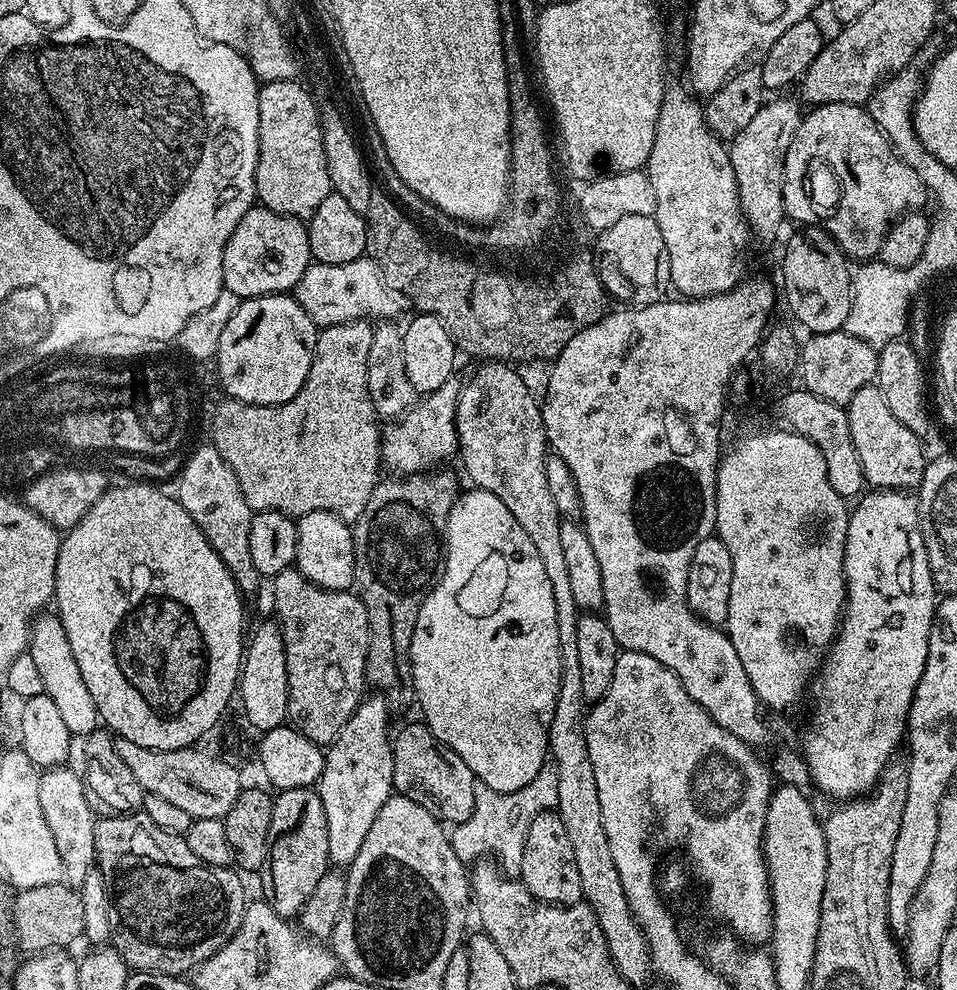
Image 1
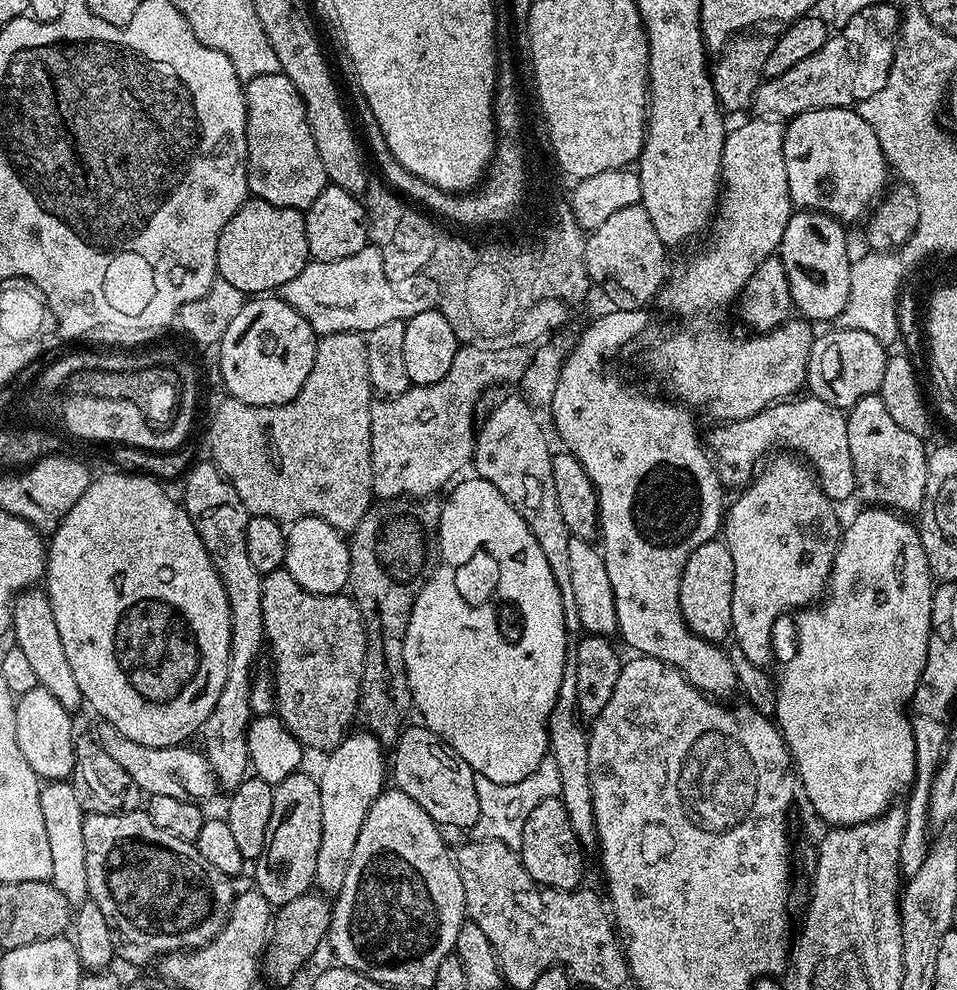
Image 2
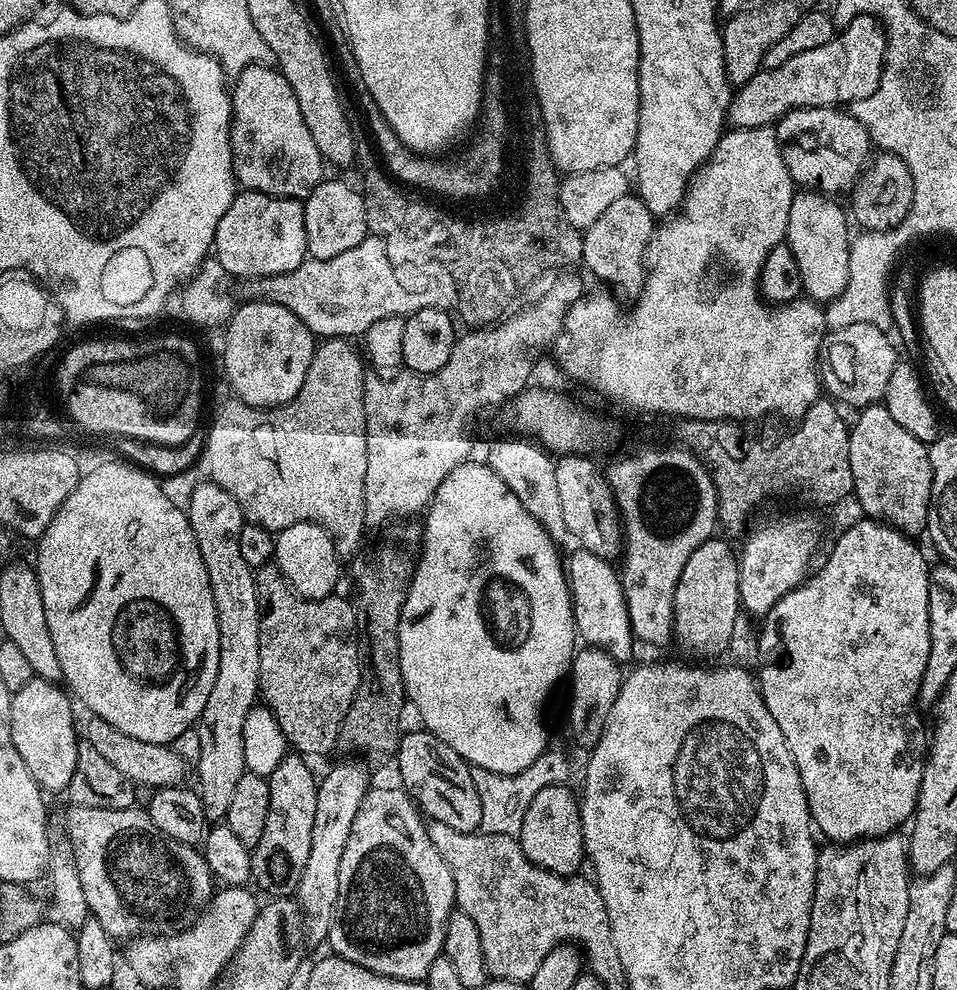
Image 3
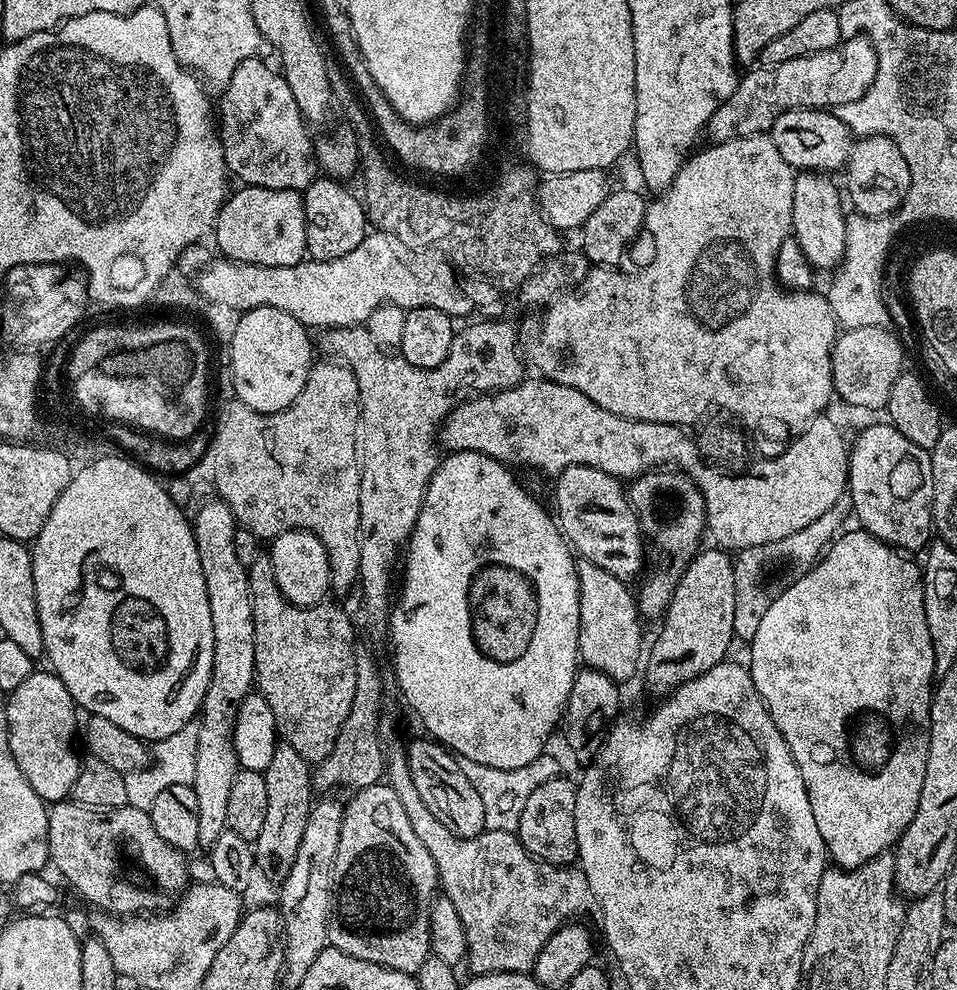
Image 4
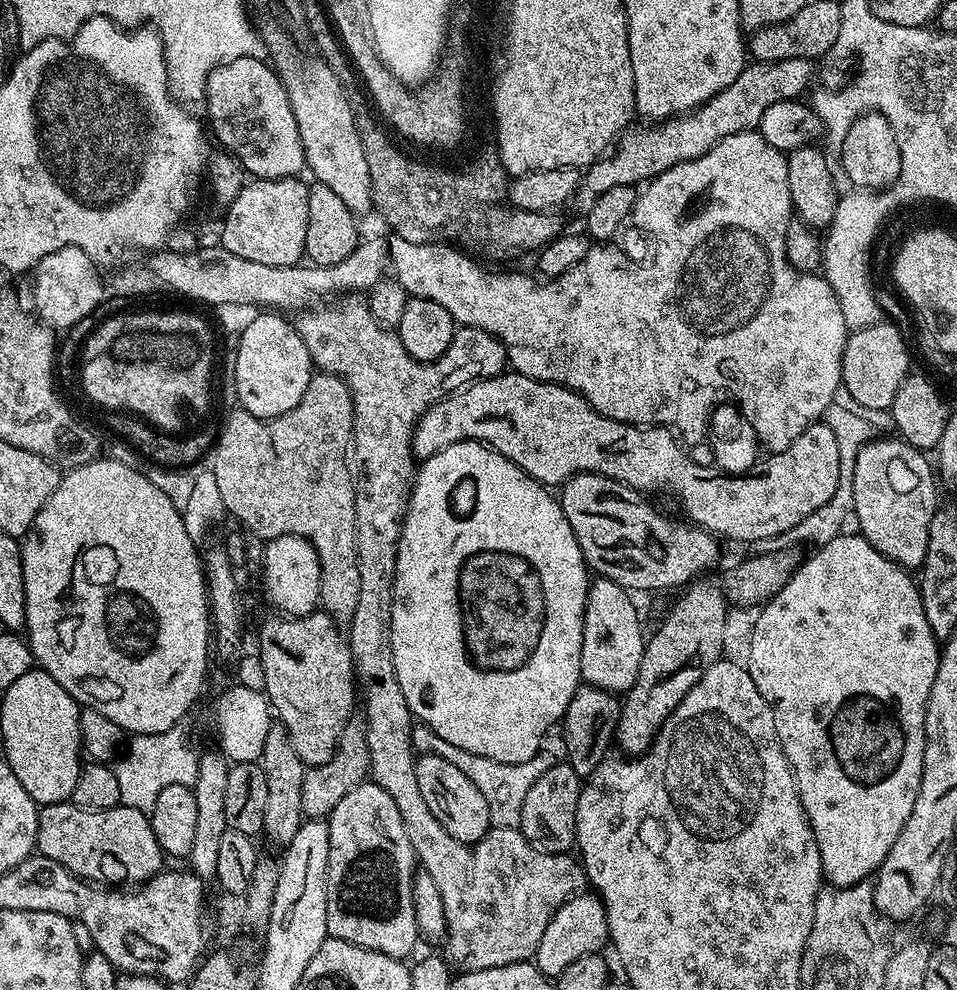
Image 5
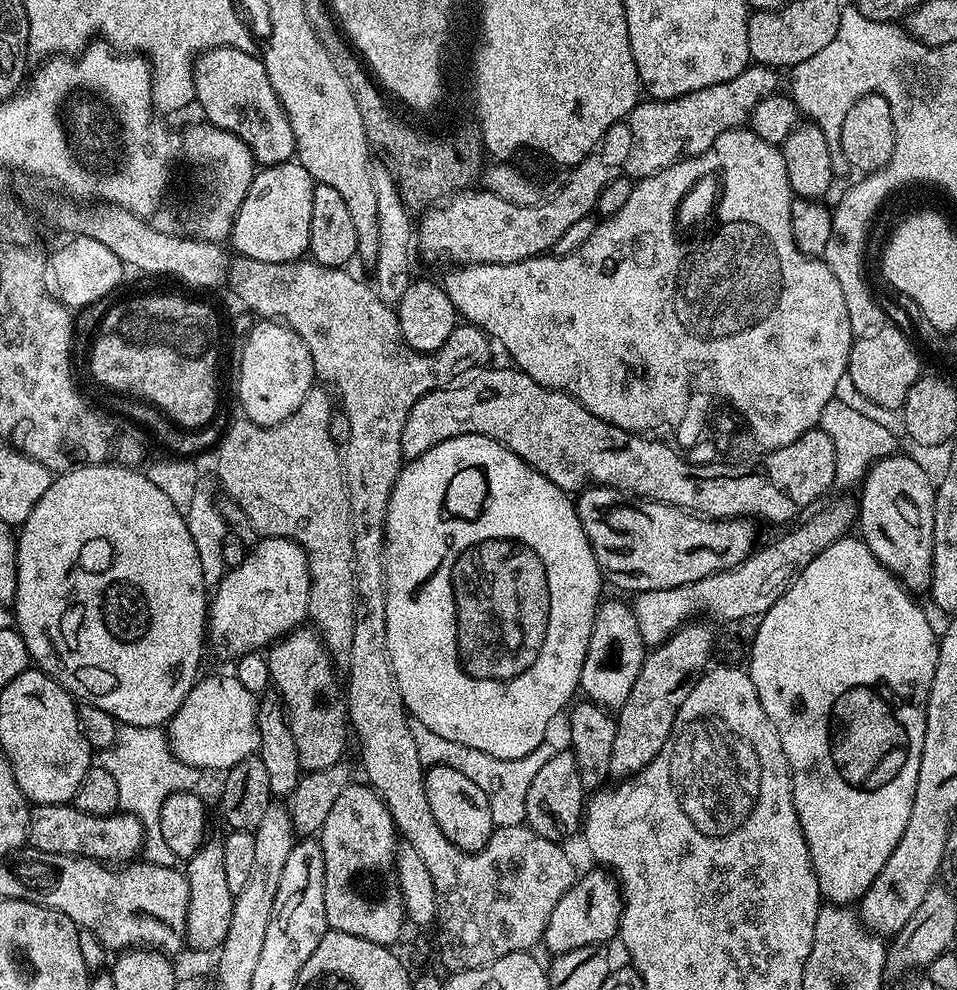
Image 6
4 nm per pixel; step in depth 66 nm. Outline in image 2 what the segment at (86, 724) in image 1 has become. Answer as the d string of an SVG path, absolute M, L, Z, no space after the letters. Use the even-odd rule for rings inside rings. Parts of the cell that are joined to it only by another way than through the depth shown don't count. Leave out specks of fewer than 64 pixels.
M33 586L20 593L12 602L11 639L22 655L32 664L34 674L38 677L38 685L50 690L62 706L76 710L82 704L78 690L78 682L74 679L74 670L70 670L70 662L66 658L66 649L62 646L62 638L58 634L58 625L54 622L54 610L50 610L50 598L43 587Z

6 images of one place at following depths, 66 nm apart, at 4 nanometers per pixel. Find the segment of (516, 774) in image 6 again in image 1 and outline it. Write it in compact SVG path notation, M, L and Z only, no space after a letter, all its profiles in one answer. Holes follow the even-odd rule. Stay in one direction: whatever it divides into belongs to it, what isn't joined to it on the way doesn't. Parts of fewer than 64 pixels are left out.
M552 762L545 763L544 768L538 770L534 782L522 786L522 790L499 792L490 790L490 786L485 784L476 783L474 814L470 814L466 822L455 825L450 832L454 854L458 854L458 858L465 862L495 858L505 873L519 873L522 866L522 846L526 846L526 830L530 830L530 822L534 822L538 814L553 811L557 802L558 770Z

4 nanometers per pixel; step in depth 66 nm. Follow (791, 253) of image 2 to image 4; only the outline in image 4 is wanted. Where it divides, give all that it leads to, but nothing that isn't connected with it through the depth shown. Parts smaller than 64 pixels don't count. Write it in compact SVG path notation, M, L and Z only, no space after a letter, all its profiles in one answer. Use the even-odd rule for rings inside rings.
M800 170L794 178L794 210L792 211L791 235L802 246L802 254L806 254L813 269L835 269L844 256L847 243L847 221L844 216L842 192L836 189L833 177L819 172Z

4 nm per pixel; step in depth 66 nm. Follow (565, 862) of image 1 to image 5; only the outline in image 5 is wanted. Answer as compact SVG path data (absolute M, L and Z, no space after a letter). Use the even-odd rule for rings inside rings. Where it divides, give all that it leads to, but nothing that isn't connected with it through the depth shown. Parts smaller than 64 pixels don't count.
M554 762L534 786L526 794L526 802L522 802L522 818L520 819L520 831L525 838L533 844L557 854L564 854L575 845L576 842L576 811L578 810L578 798L582 787L582 778L566 762Z

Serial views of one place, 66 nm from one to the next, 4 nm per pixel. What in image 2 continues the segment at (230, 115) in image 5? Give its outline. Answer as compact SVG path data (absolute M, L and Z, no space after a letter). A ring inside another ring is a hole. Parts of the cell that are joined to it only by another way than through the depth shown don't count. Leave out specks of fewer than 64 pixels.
M279 71L274 74L262 74L258 78L247 81L244 88L244 97L246 98L246 110L248 111L248 125L246 130L246 146L248 147L248 191L255 199L265 200L274 206L282 206L283 208L298 208L307 210L314 202L314 198L318 198L318 194L322 194L322 190L328 187L328 175L326 170L322 170L322 158L318 158L318 146L314 146L314 134L310 134L310 122L306 118L306 106L302 102L302 98L298 94L298 90L294 86L294 82L290 82L290 78L286 78L284 73Z

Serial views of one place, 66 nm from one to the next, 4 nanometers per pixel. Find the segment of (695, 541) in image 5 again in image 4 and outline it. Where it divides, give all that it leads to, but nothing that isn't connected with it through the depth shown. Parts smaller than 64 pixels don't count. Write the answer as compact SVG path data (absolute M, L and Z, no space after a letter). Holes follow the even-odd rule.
M581 464L562 470L554 484L554 516L575 555L594 562L594 566L602 566L602 570L610 570L619 580L632 582L636 575L639 577L644 564L646 537L640 531L640 519L628 503L625 485L620 485L623 483L615 476Z

